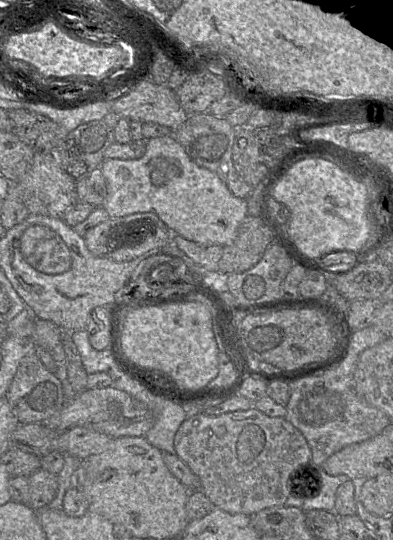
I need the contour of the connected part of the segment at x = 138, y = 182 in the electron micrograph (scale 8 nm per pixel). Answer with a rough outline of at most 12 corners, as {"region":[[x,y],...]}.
{"region":[[172,134],[104,159],[110,218],[152,212],[172,234],[233,242],[247,216]]}

